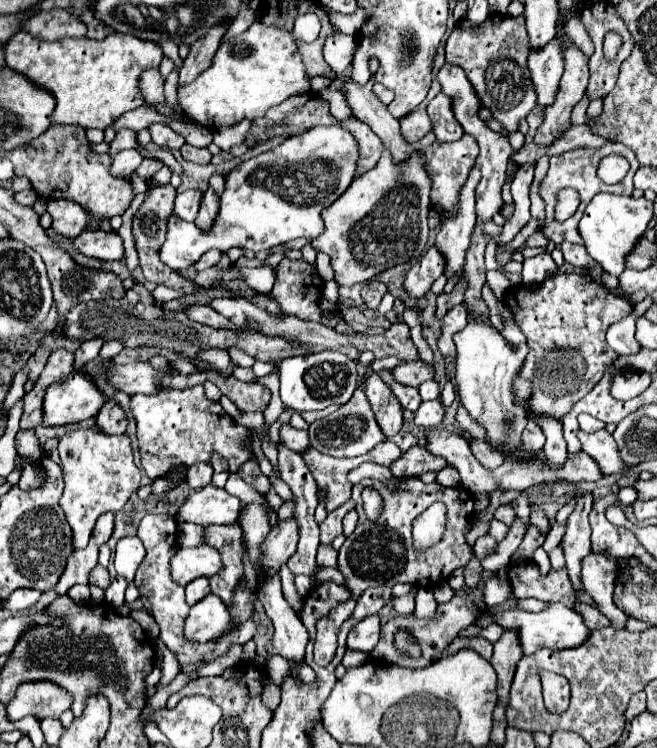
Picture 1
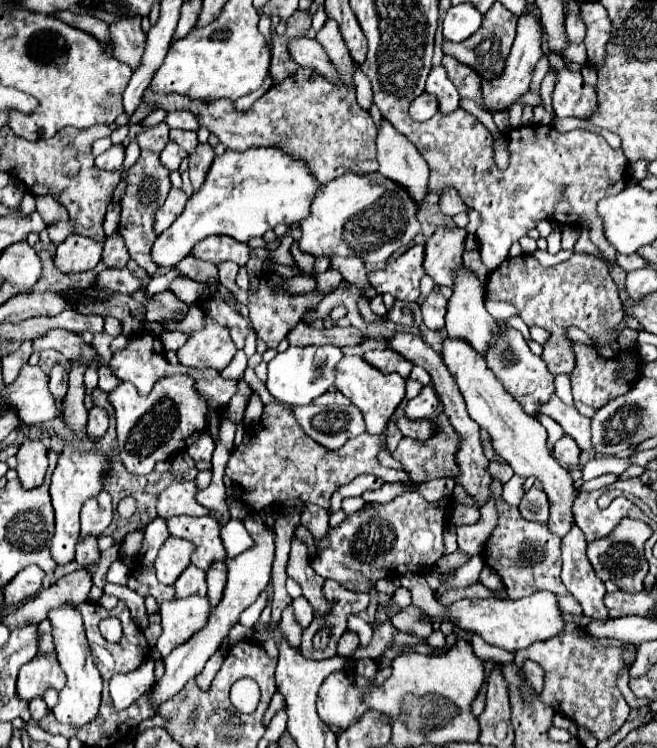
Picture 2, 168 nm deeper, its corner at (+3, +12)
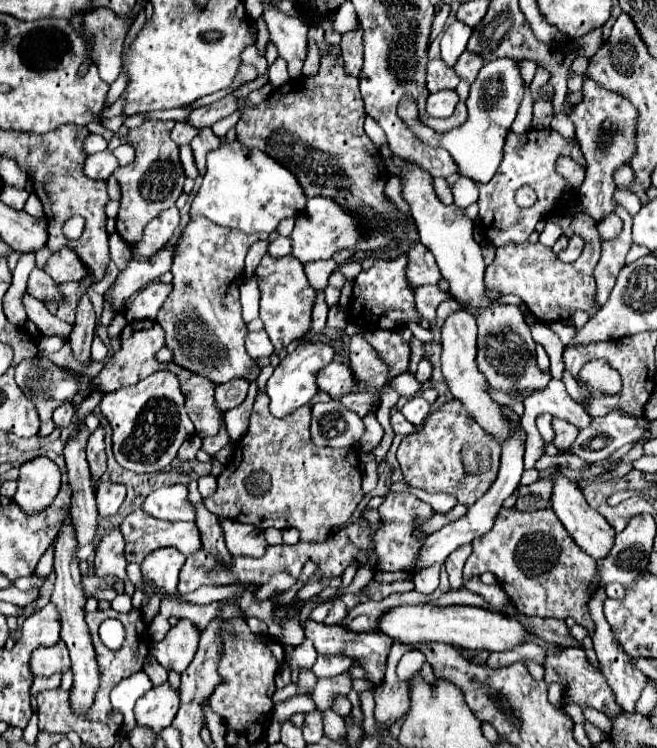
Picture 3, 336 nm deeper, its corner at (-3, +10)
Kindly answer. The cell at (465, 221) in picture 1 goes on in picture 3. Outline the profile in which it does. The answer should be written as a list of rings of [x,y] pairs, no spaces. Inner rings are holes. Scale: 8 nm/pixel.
[[[415,244],[415,248],[409,252],[409,266],[407,266],[407,280],[411,286],[423,286],[423,284],[439,284],[441,272],[437,270],[437,262],[425,246]]]

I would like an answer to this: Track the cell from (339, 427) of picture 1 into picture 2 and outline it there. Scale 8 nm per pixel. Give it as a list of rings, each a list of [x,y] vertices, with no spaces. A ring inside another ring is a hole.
[[[307,404],[303,408],[291,410],[305,434],[329,450],[337,450],[351,436],[359,436],[365,432],[363,416],[359,408],[353,408],[353,404],[347,408]]]

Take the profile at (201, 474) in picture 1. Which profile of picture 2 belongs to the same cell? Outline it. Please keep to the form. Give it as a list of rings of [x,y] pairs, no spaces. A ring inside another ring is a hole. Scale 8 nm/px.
[[[203,432],[203,436],[187,450],[187,454],[197,462],[197,460],[211,460],[215,450],[215,442],[213,436],[209,432]]]

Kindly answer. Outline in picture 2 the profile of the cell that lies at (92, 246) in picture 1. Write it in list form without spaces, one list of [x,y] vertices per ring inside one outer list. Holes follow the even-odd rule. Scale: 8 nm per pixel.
[[[71,234],[65,242],[57,246],[55,252],[55,268],[63,274],[77,274],[87,272],[97,266],[101,260],[103,244],[95,244],[93,240],[85,240],[85,236]]]

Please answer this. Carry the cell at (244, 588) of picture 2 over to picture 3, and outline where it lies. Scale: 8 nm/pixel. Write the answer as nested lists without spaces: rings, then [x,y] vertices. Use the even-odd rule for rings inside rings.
[[[169,682],[153,686],[135,704],[135,720],[139,726],[149,726],[153,732],[161,732],[171,724],[179,710],[179,690]]]

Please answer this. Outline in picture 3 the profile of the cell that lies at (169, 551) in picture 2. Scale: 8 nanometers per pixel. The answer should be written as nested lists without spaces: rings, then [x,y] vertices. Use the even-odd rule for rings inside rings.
[[[161,548],[149,554],[149,558],[143,560],[141,572],[145,578],[153,580],[157,586],[165,588],[169,594],[177,592],[177,582],[179,582],[179,572],[181,566],[185,564],[185,556],[179,550]]]

